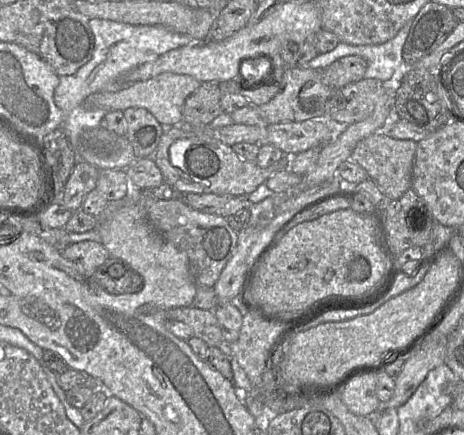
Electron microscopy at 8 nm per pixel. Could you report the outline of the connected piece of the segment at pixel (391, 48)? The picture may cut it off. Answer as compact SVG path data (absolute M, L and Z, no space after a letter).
M410 22L394 38L383 44L354 46L340 42L332 51L318 54L309 67L323 69L339 58L357 55L367 62L364 78L381 82L392 81L394 72L402 65L402 49L408 35Z

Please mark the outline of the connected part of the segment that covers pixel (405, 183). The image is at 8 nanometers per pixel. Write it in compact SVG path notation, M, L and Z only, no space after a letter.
M377 132L361 140L354 148L350 160L356 162L375 182L380 191L390 200L399 199L412 184L413 161L417 143L412 140L397 140L386 132Z

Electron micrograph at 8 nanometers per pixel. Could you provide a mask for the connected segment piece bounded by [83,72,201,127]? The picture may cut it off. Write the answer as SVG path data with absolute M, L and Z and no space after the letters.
M165 72L149 80L131 84L116 92L97 92L89 95L83 102L85 109L126 110L136 107L148 110L164 127L183 123L182 109L186 99L194 93L201 82L190 75Z

